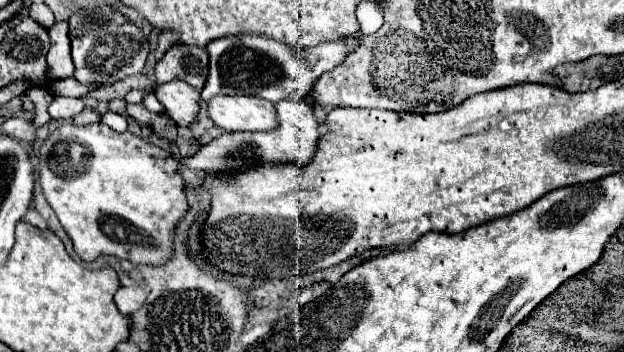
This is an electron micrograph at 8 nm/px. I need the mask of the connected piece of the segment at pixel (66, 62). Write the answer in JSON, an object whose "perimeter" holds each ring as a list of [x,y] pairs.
{"perimeter":[[[67,20],[57,22],[53,28],[49,28],[49,36],[51,36],[51,50],[47,54],[49,76],[65,78],[67,74],[75,74],[73,60],[71,60],[71,42],[69,42]]]}

